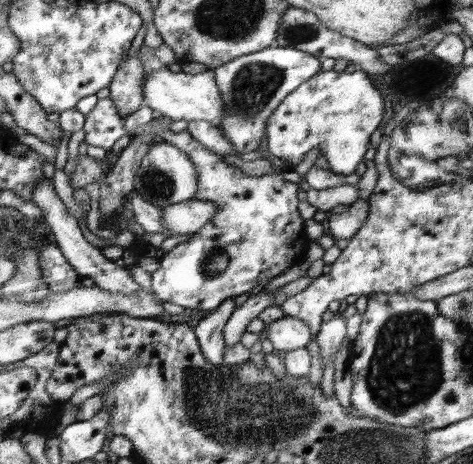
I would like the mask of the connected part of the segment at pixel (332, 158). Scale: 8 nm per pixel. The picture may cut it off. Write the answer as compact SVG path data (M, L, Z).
M360 68L352 73L334 69L321 70L310 80L303 82L294 93L288 94L286 100L267 118L267 141L264 150L278 156L283 163L295 167L302 162L306 152L310 152L312 148L320 148L320 154L324 155L334 173L343 176L356 172L358 164L365 160L370 134L380 128L384 120L384 97L373 81L372 76Z

